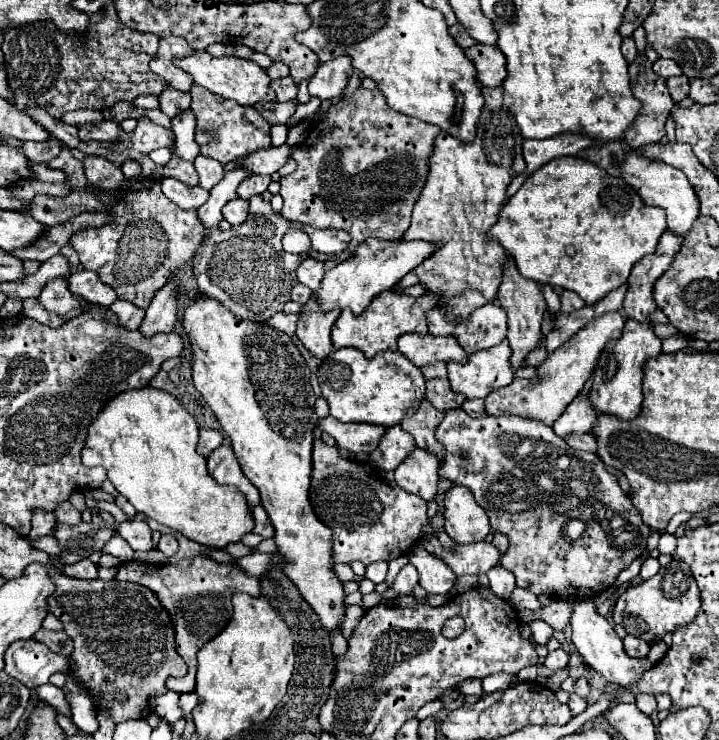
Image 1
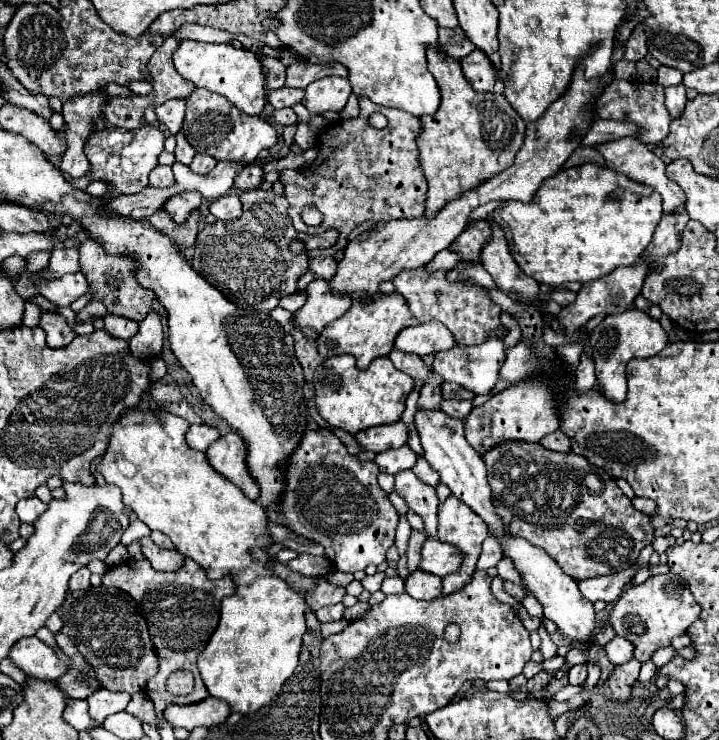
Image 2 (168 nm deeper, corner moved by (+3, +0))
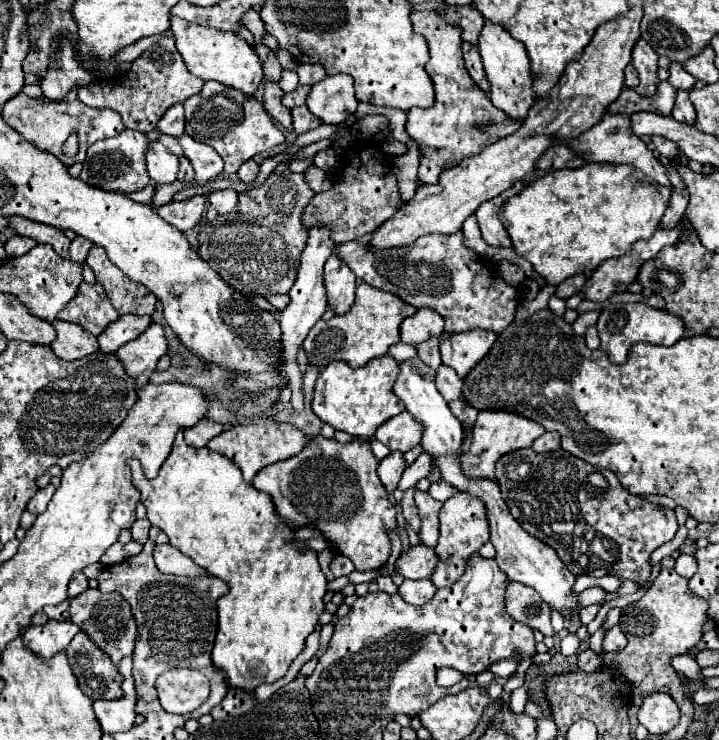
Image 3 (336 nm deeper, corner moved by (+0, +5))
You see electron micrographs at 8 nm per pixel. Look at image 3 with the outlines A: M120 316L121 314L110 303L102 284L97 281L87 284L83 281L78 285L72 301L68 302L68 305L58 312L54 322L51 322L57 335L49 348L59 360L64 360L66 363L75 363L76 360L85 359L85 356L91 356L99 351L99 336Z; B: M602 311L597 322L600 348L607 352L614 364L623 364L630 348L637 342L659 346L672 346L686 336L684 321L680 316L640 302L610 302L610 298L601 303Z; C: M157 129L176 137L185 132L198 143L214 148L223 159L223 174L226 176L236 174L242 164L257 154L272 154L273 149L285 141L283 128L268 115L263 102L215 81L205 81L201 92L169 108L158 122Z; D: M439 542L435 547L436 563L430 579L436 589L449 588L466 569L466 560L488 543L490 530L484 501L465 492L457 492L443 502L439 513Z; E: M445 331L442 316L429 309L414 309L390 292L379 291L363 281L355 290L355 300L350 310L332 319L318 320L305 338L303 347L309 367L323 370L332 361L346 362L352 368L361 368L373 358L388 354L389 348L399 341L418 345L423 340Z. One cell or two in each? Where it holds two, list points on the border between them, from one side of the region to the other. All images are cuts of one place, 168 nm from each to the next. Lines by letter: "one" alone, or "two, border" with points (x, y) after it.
A: two, border (56, 319), (75, 323), (97, 338)
B: one
C: two, border (183, 103), (184, 117), (185, 131)
D: one
E: two, border (416, 309), (399, 324), (401, 340)

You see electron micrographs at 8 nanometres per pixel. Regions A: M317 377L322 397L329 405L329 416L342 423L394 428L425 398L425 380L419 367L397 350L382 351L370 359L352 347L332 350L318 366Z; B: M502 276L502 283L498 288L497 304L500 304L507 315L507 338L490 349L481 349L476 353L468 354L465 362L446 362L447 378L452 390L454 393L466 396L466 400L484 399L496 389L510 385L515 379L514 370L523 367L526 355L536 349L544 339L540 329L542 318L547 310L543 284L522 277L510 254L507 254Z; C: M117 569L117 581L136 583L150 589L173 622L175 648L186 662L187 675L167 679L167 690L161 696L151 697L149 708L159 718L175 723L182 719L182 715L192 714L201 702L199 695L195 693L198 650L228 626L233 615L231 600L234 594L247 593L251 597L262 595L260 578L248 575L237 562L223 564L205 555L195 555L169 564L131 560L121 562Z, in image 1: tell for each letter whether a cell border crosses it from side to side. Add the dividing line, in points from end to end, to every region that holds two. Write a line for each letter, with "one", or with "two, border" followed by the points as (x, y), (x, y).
A: one
B: two, border (506, 338), (510, 348), (509, 361), (513, 370)
C: two, border (167, 690), (181, 692), (194, 692)

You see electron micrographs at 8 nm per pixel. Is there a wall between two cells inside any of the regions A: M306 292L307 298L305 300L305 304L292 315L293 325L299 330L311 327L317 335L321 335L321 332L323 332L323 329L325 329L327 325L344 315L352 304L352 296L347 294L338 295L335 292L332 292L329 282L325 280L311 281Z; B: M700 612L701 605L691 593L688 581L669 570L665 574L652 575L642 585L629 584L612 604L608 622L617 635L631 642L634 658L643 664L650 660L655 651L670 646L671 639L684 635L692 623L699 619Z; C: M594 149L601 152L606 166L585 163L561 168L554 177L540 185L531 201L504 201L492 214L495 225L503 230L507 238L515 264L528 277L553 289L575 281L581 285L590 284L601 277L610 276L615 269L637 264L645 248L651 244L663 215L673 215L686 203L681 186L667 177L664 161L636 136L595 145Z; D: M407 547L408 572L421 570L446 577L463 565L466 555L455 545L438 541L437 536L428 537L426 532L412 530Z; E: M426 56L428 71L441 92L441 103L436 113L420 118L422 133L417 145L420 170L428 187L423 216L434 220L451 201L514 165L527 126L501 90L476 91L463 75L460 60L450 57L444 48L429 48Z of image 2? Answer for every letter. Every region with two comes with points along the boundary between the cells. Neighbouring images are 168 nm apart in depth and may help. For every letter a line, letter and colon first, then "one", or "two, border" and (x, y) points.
A: one
B: one
C: two, border (606, 166), (622, 172), (632, 180), (650, 186), (660, 196), (664, 214)
D: two, border (427, 536), (421, 545), (419, 569)
E: one

